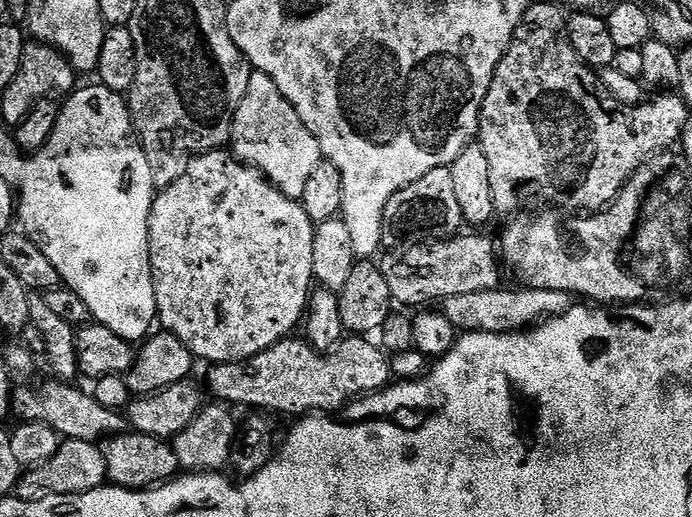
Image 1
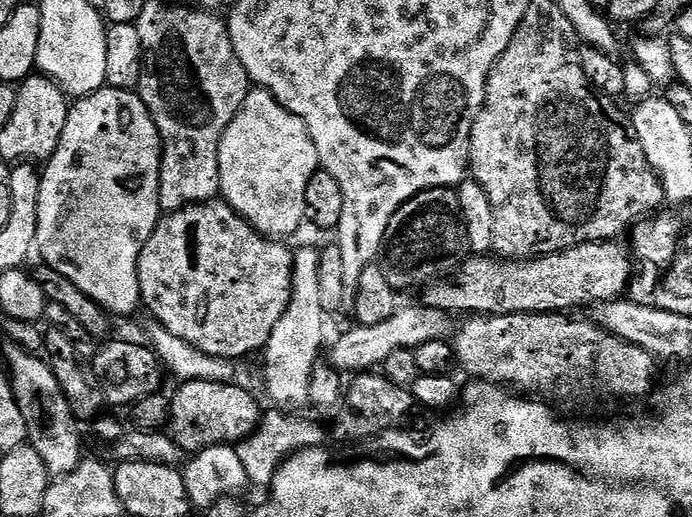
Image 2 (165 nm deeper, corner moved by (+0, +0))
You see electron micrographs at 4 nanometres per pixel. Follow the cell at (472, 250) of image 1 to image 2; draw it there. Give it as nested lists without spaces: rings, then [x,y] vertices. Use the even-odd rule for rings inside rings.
[[[601,241],[598,243],[582,243],[554,255],[539,256],[530,260],[505,260],[489,258],[484,254],[476,254],[473,260],[465,259],[460,269],[449,280],[440,280],[425,287],[423,307],[437,308],[449,314],[479,314],[482,316],[512,316],[515,313],[566,312],[574,306],[595,306],[599,303],[619,299],[629,287],[634,270],[629,249],[617,241]]]

